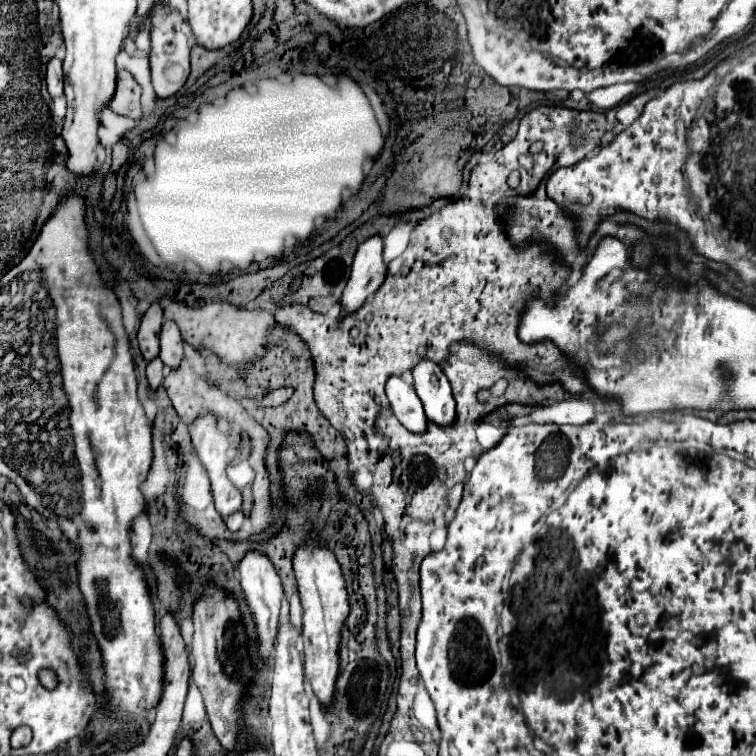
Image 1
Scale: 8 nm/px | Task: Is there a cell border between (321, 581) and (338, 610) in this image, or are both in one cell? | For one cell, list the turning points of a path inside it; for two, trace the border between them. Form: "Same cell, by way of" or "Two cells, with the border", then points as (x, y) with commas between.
Same cell, by way of (334, 611)

